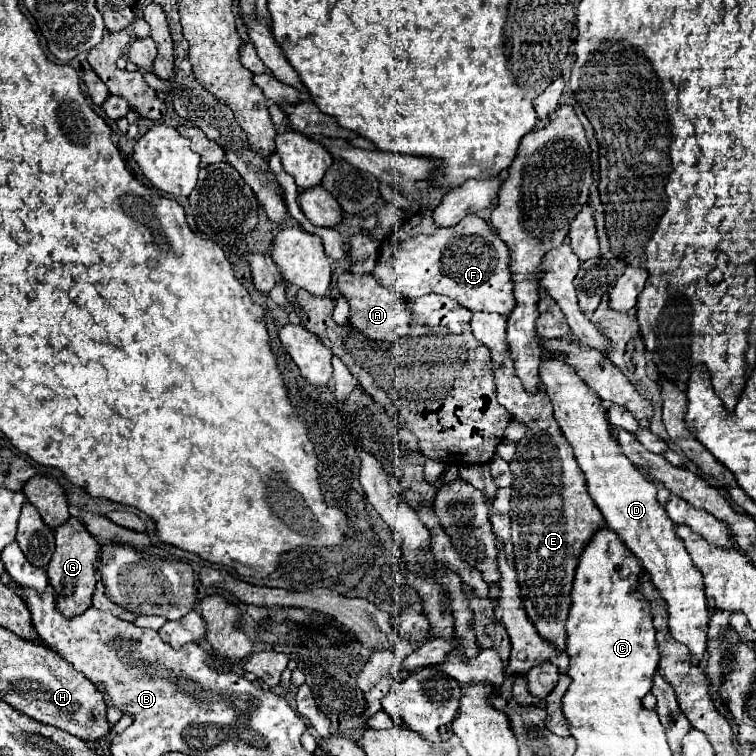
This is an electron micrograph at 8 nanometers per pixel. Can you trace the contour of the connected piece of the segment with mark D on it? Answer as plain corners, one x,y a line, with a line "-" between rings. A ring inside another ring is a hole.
545,359
539,367
539,377
545,393
553,401
555,419
571,443
581,471
585,473
589,495
609,527
615,529
625,545
639,557
643,569
651,577
651,583
659,589
661,597
669,605
669,631
673,639
687,645
693,665
699,665
707,649
709,629
703,577
693,565
683,541
677,537
673,521
669,521
665,509
659,505
657,485
623,455
617,439
613,437
611,423
605,417
601,399
577,377
577,373
573,373
573,369
565,367
565,361

